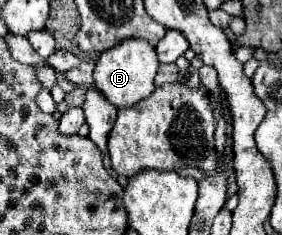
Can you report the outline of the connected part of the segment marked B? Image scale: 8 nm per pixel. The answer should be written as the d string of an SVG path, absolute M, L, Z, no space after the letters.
M124 40L100 54L94 70L94 86L116 108L130 108L154 92L154 76L158 72L156 50L146 40Z

